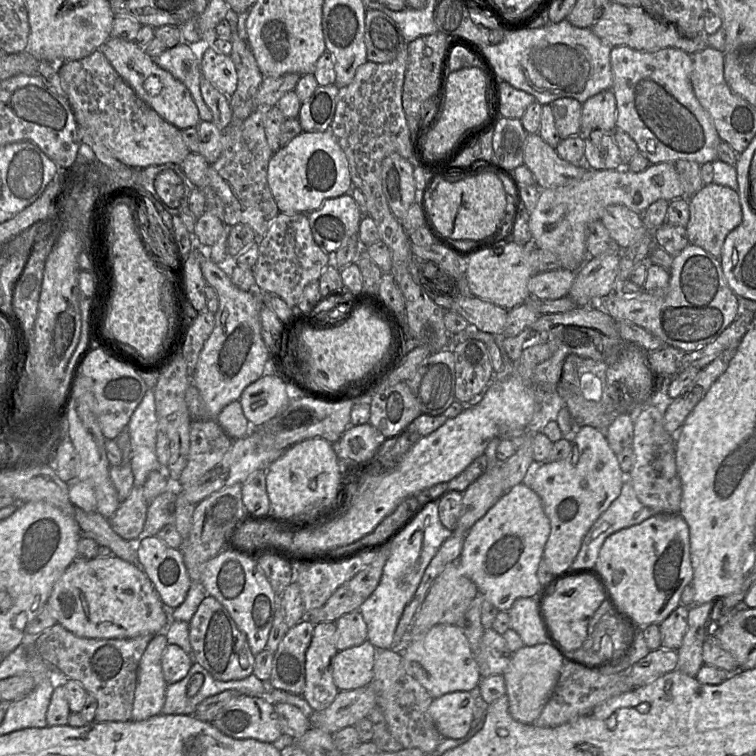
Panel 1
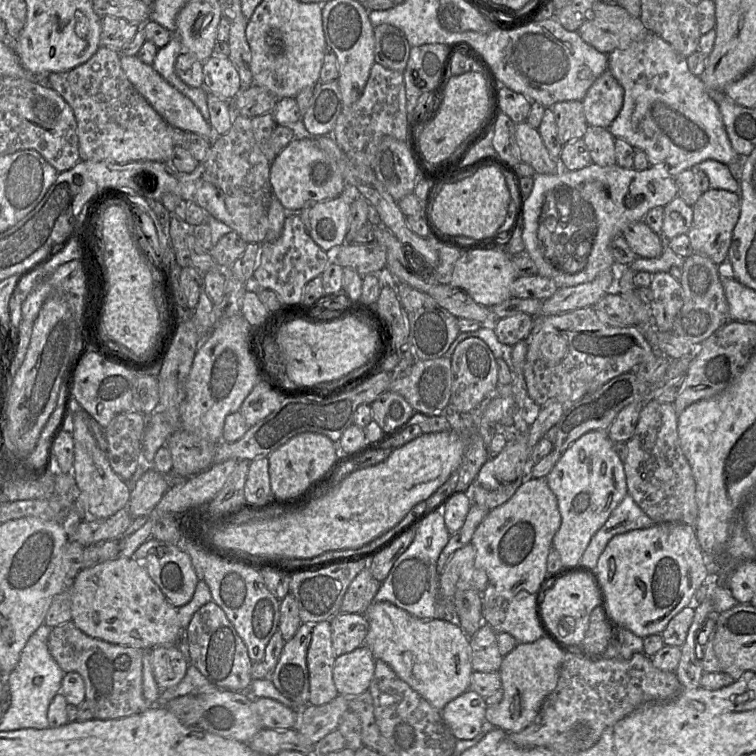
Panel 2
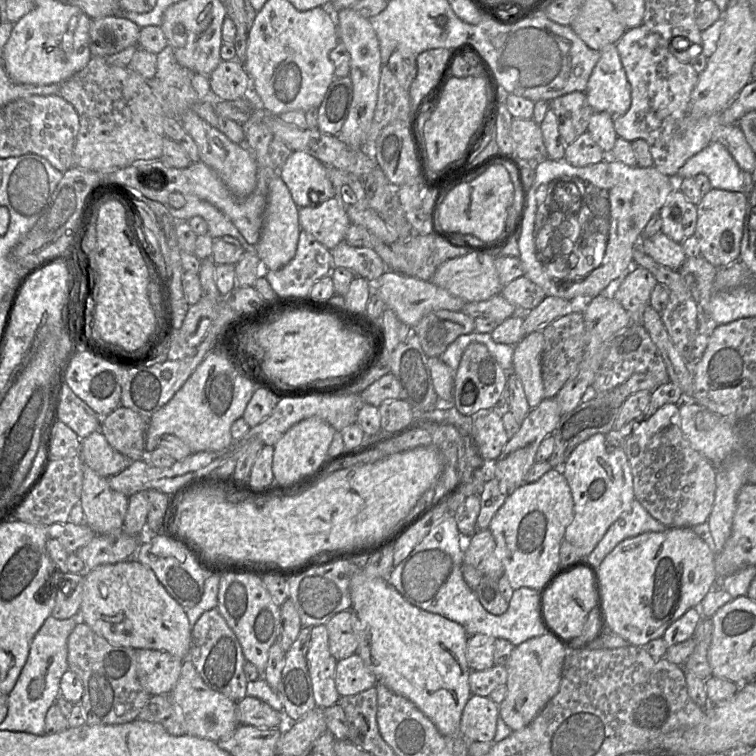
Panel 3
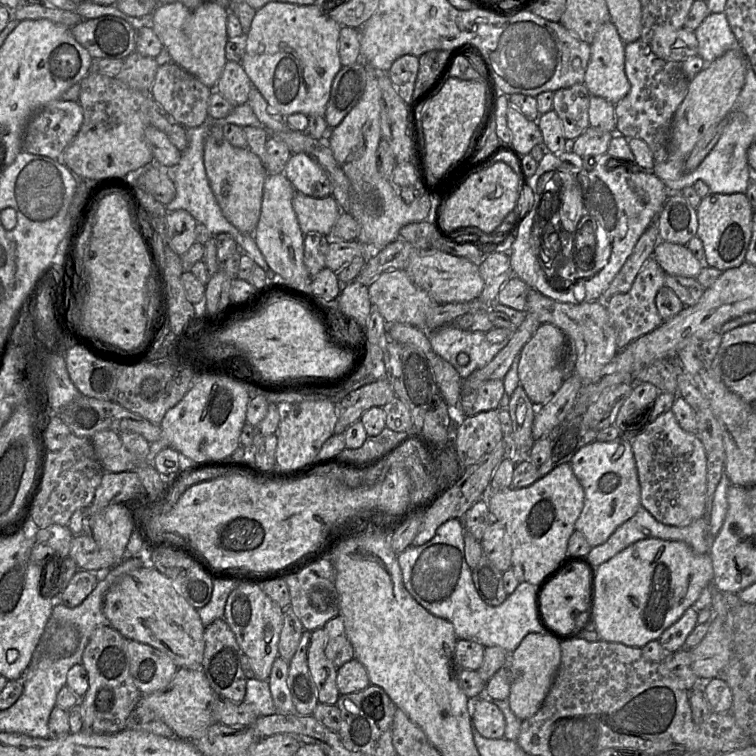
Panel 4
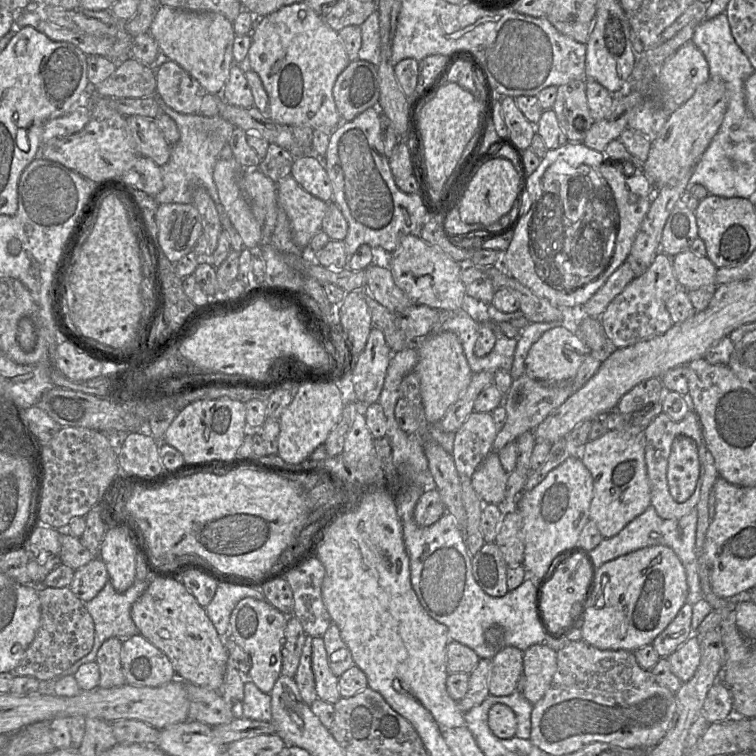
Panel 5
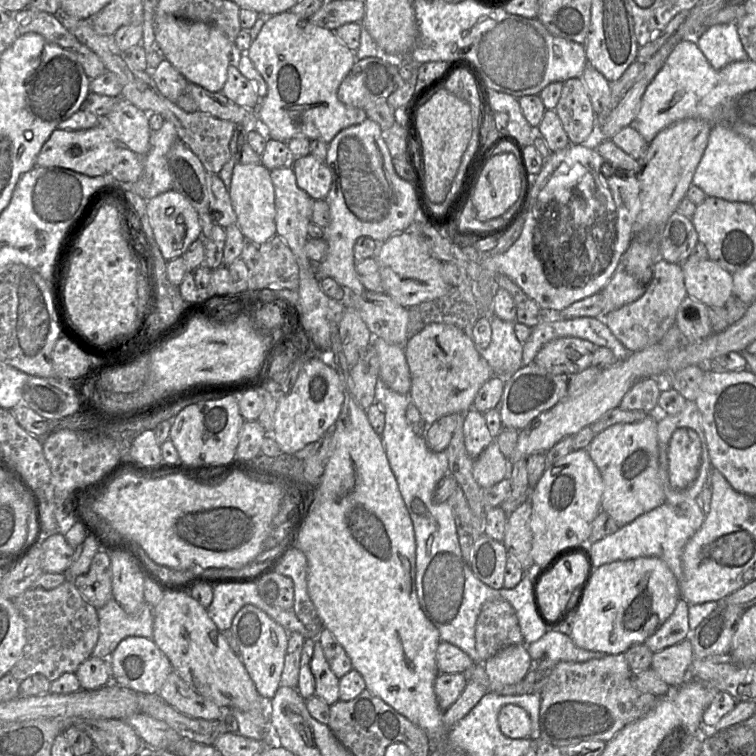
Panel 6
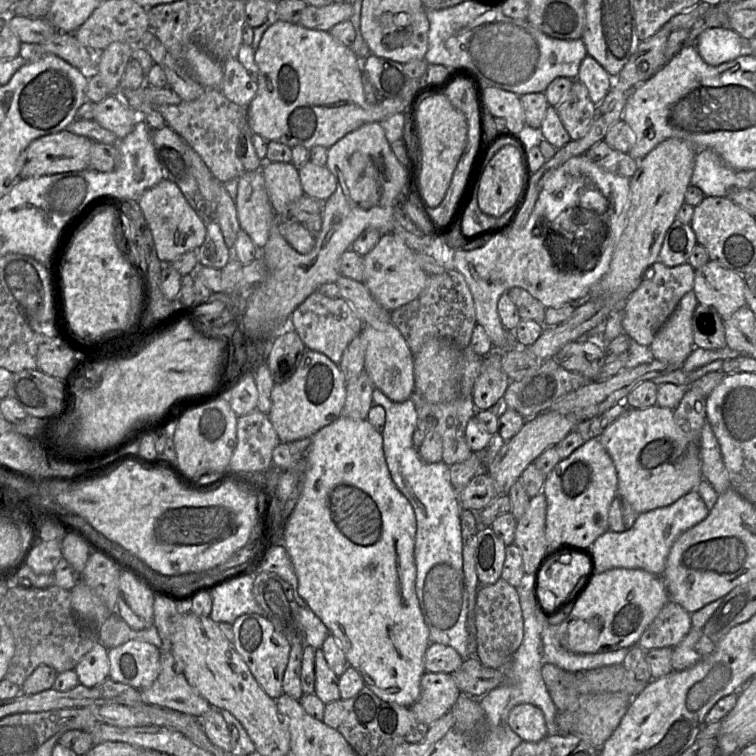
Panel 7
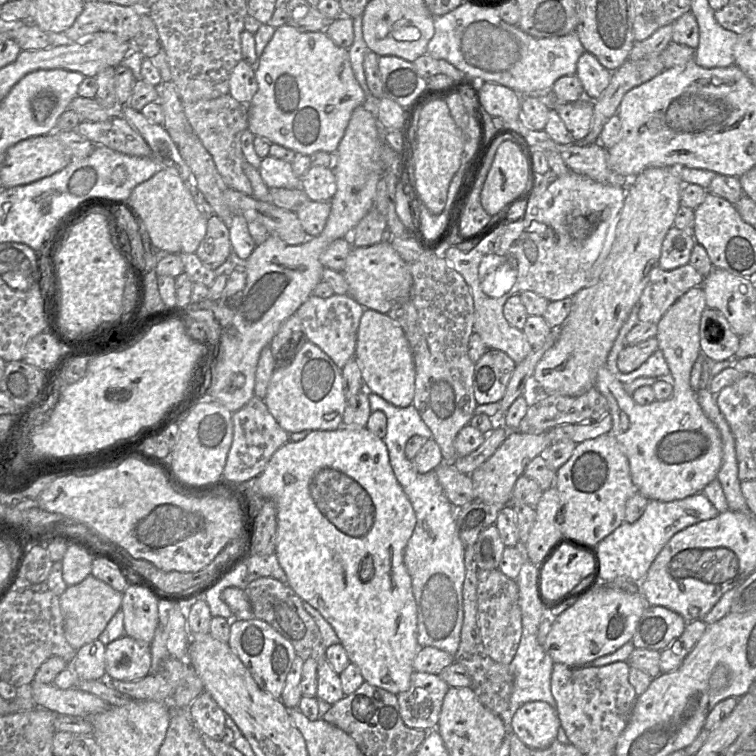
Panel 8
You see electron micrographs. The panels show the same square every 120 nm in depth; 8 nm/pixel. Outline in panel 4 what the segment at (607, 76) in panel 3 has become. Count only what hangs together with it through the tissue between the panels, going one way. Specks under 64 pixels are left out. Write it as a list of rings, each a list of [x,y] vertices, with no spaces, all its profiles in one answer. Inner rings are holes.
[[[612,21],[604,23],[590,44],[591,56],[584,76],[584,84],[593,96],[604,98],[612,104],[618,103],[630,90],[625,73],[625,43],[620,38]]]

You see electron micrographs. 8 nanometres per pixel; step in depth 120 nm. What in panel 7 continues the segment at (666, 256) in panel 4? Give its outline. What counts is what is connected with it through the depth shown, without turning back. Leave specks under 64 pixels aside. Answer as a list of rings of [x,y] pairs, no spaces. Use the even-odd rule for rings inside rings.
[[[711,260],[695,270],[692,290],[698,303],[714,307],[723,321],[746,306],[743,276]]]

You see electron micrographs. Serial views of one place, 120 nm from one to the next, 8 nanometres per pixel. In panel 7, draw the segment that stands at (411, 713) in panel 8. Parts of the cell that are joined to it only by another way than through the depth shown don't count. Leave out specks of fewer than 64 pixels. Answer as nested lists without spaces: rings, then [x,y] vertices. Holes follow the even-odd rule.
[[[425,672],[420,682],[420,696],[410,711],[430,726],[451,710],[460,693],[450,673]]]

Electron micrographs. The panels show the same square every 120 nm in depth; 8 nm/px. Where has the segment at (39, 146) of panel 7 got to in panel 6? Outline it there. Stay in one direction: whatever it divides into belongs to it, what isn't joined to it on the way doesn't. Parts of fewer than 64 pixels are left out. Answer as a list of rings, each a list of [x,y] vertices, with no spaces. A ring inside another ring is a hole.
[[[99,125],[81,130],[55,129],[43,144],[36,158],[37,166],[59,166],[95,177],[109,173],[114,165],[114,151],[119,143],[112,129]]]

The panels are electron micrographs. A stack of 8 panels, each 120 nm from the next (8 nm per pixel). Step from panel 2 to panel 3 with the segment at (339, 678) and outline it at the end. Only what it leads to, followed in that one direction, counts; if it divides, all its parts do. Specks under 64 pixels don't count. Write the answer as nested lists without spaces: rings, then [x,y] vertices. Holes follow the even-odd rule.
[[[359,654],[337,661],[335,685],[339,696],[350,696],[376,686],[377,677]]]

